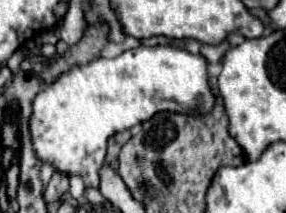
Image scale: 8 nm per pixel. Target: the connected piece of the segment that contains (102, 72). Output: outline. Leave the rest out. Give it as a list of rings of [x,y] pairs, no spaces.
[[[155,45],[155,47],[137,47],[123,51],[113,59],[93,59],[83,67],[75,67],[63,73],[55,83],[47,85],[33,103],[33,115],[29,119],[31,139],[35,153],[45,163],[53,163],[55,169],[63,173],[79,173],[87,187],[99,187],[99,169],[105,159],[107,139],[123,129],[129,129],[137,123],[151,119],[155,113],[171,111],[171,113],[195,113],[213,111],[215,95],[209,89],[209,73],[207,59],[203,55],[193,55],[187,49],[171,47],[171,45]]]

